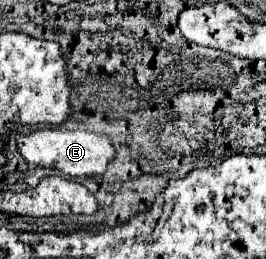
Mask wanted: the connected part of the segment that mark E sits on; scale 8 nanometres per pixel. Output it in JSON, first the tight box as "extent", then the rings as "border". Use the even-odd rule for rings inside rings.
{"extent":[16,130,114,176],"border":[[[38,130],[32,134],[20,134],[16,138],[18,152],[30,166],[46,166],[56,168],[70,176],[92,176],[102,174],[106,164],[114,158],[114,146],[110,138],[94,132],[78,132],[78,130]]]}

